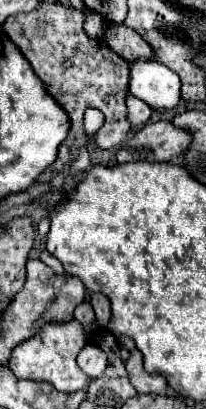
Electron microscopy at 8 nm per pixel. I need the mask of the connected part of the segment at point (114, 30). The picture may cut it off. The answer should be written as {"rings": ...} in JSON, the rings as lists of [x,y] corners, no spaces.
{"rings":[[[124,23],[121,25],[110,25],[103,35],[105,45],[109,45],[109,49],[113,49],[119,57],[123,57],[125,61],[131,59],[139,59],[151,57],[151,47],[143,41],[143,38],[133,29],[127,27]]]}

